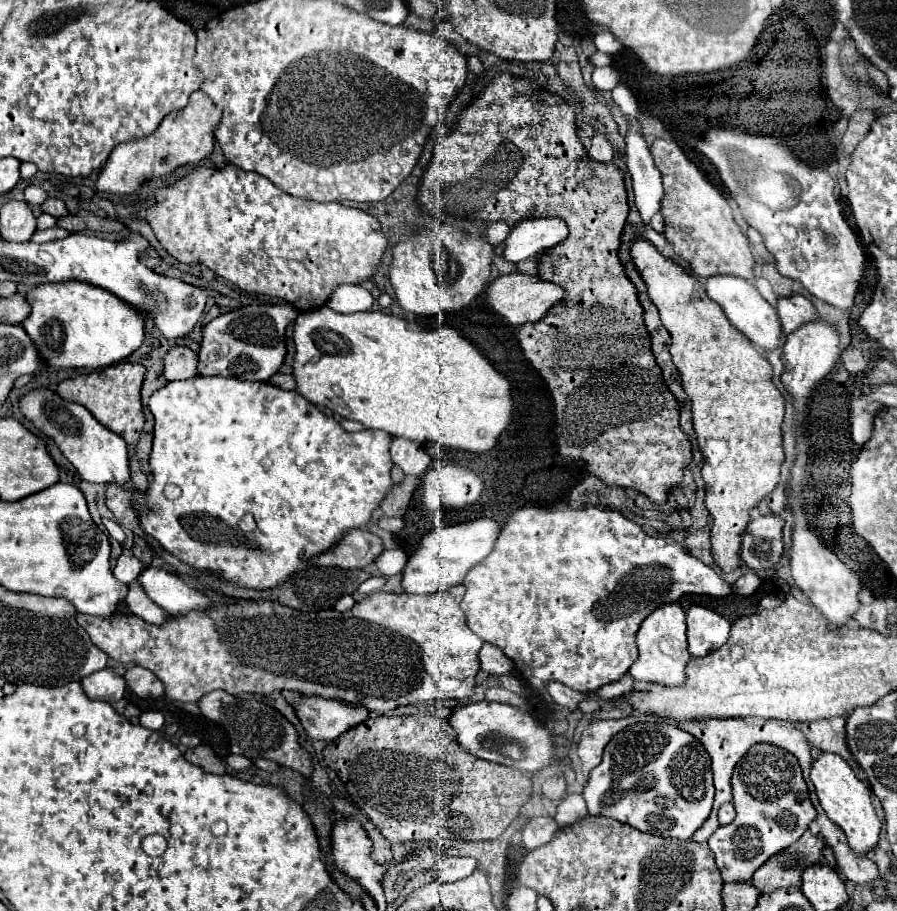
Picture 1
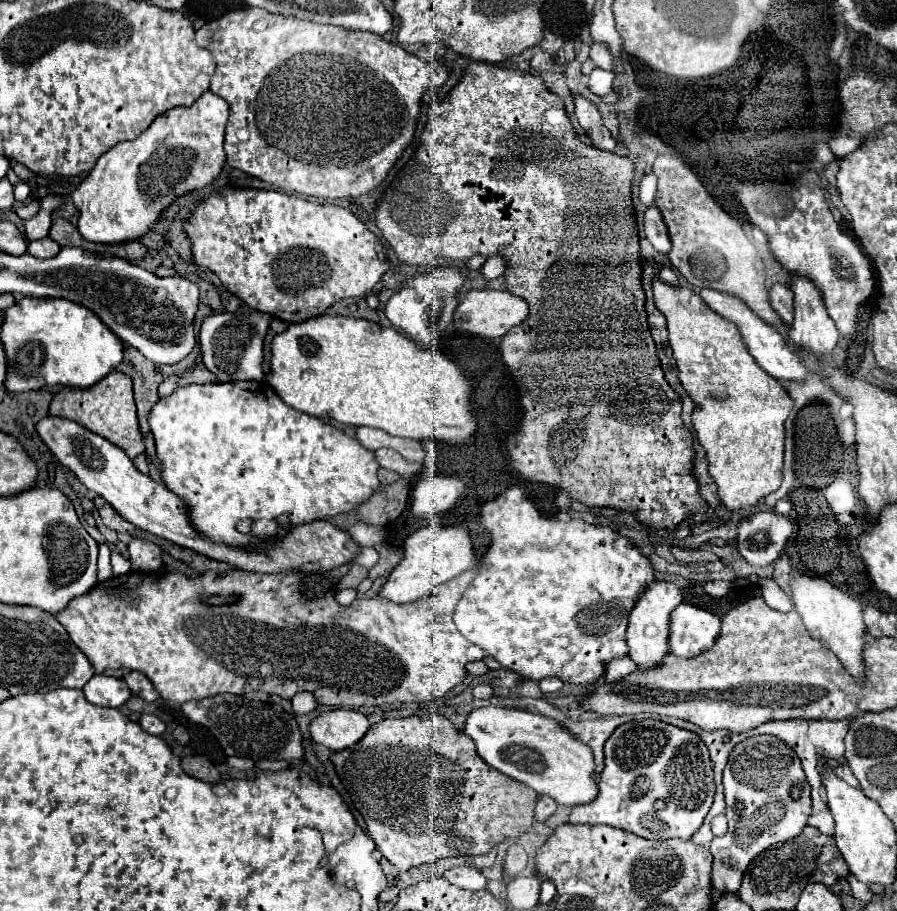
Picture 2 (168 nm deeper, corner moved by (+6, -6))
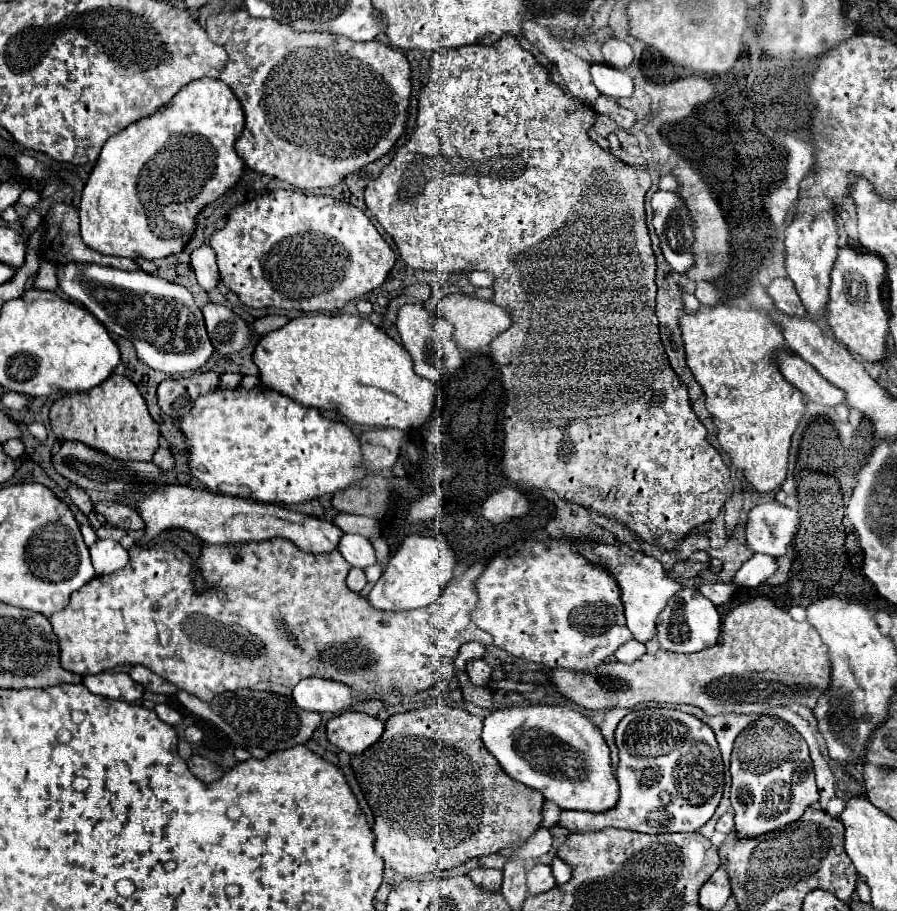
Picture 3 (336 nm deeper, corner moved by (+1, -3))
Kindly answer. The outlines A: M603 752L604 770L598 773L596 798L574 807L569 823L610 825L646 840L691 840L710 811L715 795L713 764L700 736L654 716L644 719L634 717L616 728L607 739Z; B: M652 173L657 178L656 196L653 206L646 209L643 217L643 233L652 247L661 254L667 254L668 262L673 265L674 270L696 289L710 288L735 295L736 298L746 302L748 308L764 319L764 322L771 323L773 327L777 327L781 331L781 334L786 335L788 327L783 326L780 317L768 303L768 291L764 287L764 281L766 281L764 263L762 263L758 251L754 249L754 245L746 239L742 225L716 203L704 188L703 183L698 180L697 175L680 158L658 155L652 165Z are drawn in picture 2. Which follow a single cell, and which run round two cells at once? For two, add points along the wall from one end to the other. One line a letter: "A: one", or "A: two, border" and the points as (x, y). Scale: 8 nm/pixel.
A: one
B: two, border (653, 206), (661, 214), (667, 230), (670, 241), (667, 254)

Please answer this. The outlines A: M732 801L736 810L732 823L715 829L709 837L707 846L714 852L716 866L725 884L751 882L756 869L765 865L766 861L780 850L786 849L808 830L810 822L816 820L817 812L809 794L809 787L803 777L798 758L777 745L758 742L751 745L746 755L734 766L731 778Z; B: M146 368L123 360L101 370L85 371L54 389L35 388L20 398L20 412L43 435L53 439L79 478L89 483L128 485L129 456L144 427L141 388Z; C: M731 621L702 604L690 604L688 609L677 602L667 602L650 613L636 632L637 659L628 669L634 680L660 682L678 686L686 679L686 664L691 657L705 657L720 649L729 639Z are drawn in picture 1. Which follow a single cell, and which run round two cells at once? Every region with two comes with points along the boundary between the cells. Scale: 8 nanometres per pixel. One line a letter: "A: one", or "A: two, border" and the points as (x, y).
A: one
B: two, border (55, 389), (66, 400), (78, 402), (84, 406), (102, 424), (116, 433), (130, 448)
C: two, border (686, 609), (684, 612), (686, 648), (691, 656)

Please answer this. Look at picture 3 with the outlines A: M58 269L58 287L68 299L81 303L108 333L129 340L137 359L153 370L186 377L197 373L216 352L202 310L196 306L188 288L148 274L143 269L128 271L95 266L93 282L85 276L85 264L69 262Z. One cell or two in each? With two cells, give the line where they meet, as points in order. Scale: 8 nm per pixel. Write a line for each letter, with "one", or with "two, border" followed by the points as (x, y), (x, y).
A: one

